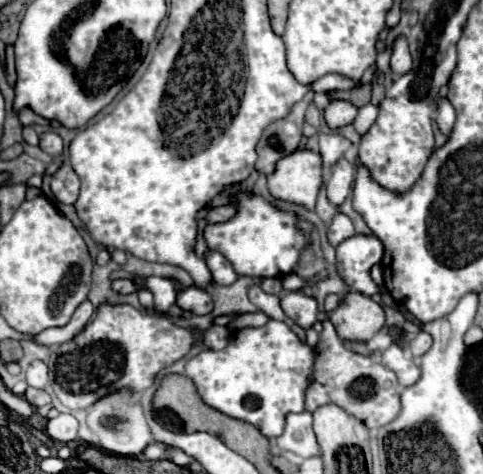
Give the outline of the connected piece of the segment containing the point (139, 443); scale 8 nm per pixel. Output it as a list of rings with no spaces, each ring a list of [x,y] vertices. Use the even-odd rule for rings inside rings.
[[[117,391],[113,395],[107,395],[105,399],[101,399],[101,403],[95,403],[89,409],[87,423],[97,433],[99,445],[111,453],[139,455],[153,441],[153,435],[145,423],[141,407],[131,403],[131,391]]]

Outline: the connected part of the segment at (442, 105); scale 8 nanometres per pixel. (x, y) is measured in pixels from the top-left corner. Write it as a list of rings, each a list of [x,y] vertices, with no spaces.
[[[441,99],[439,101],[439,115],[437,115],[437,127],[441,129],[443,135],[449,135],[453,131],[453,125],[455,125],[455,109],[453,105],[447,101],[447,99]]]

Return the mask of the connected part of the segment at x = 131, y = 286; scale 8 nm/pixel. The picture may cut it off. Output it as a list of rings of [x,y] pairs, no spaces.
[[[117,279],[117,281],[111,283],[111,289],[115,293],[119,293],[119,295],[129,295],[129,293],[137,291],[137,287],[135,287],[135,283],[131,279]]]

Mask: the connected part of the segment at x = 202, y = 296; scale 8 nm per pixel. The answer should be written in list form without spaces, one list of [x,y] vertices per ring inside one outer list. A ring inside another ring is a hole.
[[[185,287],[177,295],[177,305],[183,311],[191,311],[195,315],[209,315],[213,311],[213,299],[205,289],[199,287]]]

